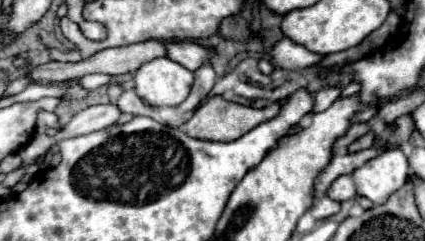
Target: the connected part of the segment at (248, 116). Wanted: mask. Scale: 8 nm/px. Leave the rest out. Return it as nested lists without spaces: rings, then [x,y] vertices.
[[[209,97],[203,105],[197,107],[193,117],[185,123],[185,133],[189,137],[203,139],[203,141],[235,141],[235,139],[243,137],[245,133],[249,133],[251,129],[255,129],[257,125],[277,117],[279,109],[281,109],[279,103],[273,103],[273,105],[263,107],[263,109],[253,109],[253,107],[229,103],[229,101],[221,99],[221,97]]]

